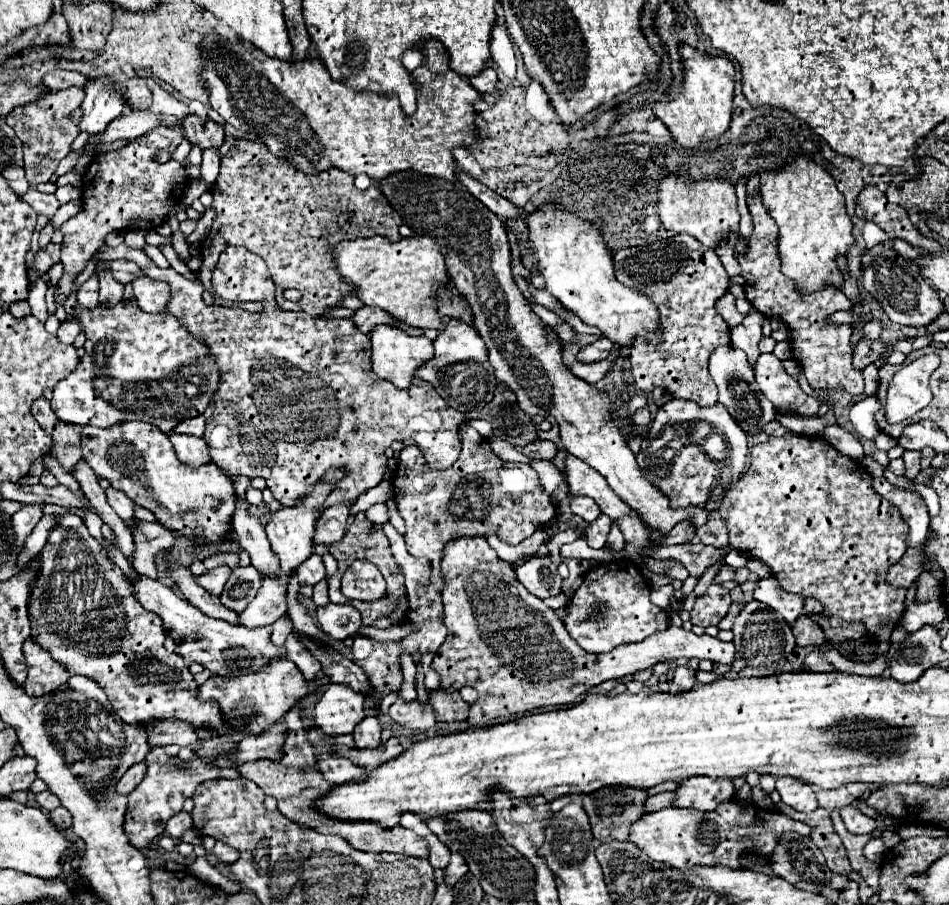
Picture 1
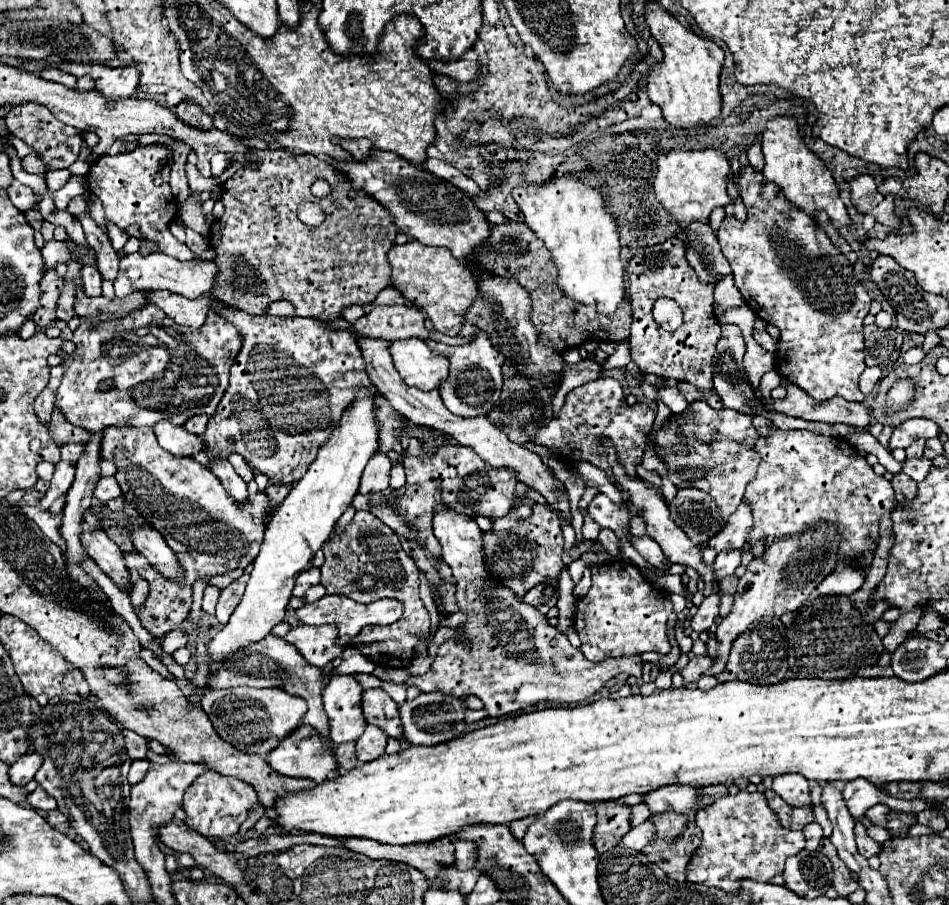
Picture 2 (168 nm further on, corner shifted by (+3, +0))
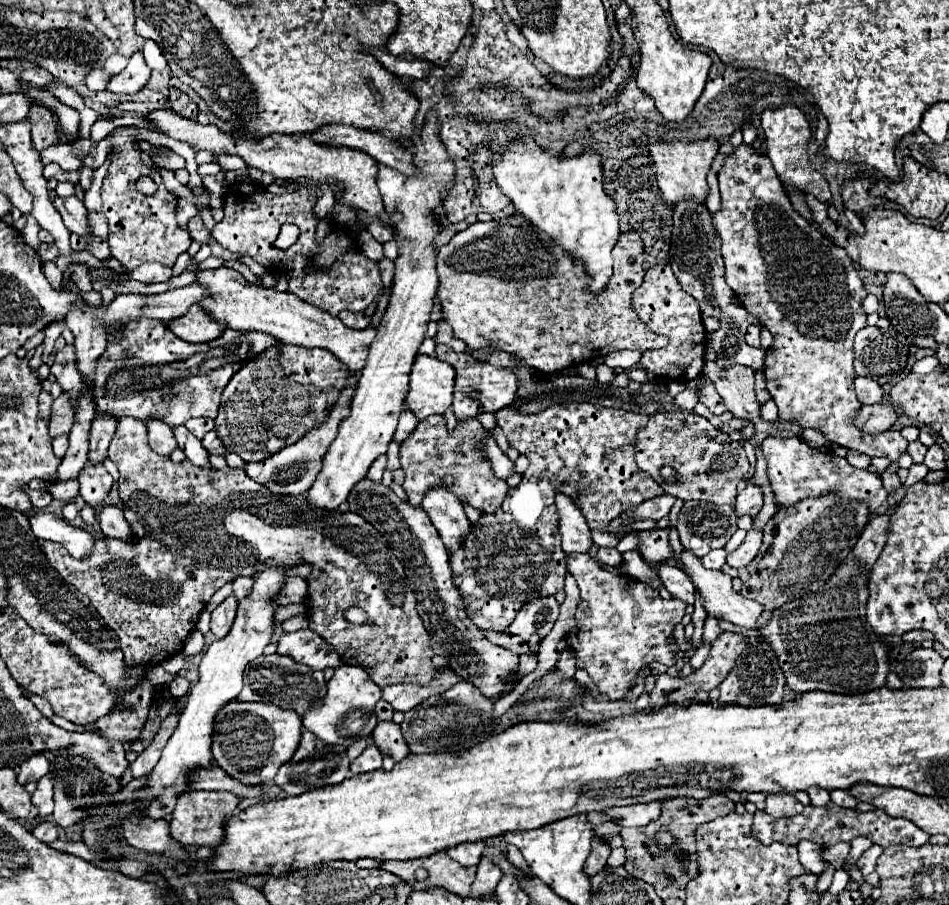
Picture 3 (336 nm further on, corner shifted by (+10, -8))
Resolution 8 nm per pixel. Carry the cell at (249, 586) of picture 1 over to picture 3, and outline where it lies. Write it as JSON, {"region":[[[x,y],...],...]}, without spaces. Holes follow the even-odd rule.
{"region":[[[228,596],[214,612],[212,612],[212,632],[222,638],[228,634],[228,628],[232,628],[232,622],[236,618],[236,598]]]}

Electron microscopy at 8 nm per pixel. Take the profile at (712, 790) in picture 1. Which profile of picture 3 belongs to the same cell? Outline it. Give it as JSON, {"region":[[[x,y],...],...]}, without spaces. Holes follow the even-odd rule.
{"region":[[[660,802],[610,808],[608,812],[604,810],[604,814],[608,814],[608,818],[618,826],[646,826],[660,816]]]}

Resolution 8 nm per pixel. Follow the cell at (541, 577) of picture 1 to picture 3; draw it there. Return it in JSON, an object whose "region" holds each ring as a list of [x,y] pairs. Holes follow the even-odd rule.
{"region":[[[554,596],[534,598],[520,608],[508,632],[518,634],[524,640],[528,640],[532,634],[538,634],[540,640],[544,640],[552,630],[556,618],[558,618],[558,602]]]}

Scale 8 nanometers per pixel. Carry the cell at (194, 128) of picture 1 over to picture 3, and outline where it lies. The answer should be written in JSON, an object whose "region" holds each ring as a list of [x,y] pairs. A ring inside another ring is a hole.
{"region":[[[170,88],[170,108],[176,112],[176,114],[182,114],[184,118],[196,118],[198,114],[198,106],[194,100],[188,98],[188,94],[184,94],[182,90],[178,88]]]}

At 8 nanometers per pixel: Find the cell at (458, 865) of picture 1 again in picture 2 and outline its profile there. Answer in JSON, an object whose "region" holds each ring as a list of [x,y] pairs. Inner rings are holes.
{"region":[[[457,840],[455,842],[455,862],[453,862],[453,868],[457,868],[457,870],[469,870],[469,868],[475,866],[475,860],[477,860],[475,842]]]}

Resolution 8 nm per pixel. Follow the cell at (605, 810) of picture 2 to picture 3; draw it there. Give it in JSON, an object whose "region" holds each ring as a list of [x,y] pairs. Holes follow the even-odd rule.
{"region":[[[592,838],[592,852],[584,864],[584,872],[588,876],[594,876],[598,874],[604,866],[606,866],[606,860],[610,856],[610,846],[604,844],[600,838]]]}

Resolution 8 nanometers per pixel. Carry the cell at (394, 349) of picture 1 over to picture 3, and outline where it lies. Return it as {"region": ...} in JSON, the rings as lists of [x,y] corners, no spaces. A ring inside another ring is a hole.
{"region":[[[420,354],[412,366],[406,406],[424,420],[430,414],[444,414],[452,406],[456,372],[448,362]]]}

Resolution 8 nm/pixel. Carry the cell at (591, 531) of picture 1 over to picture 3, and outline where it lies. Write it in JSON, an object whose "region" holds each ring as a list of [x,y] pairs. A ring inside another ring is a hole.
{"region":[[[600,548],[596,560],[602,566],[620,566],[622,564],[622,554],[616,548]]]}

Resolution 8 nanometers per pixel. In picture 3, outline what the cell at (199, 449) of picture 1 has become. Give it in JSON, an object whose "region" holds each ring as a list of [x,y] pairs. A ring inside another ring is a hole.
{"region":[[[148,418],[146,420],[146,426],[148,426],[148,438],[150,438],[150,448],[162,456],[168,456],[178,444],[176,444],[176,438],[172,434],[172,428],[158,420],[158,418]]]}

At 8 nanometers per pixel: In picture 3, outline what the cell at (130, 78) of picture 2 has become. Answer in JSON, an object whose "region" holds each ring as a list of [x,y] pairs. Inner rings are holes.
{"region":[[[136,52],[136,54],[132,54],[128,66],[120,74],[112,76],[108,90],[118,92],[118,94],[134,94],[146,86],[146,82],[150,80],[150,74],[152,74],[152,70],[142,60],[142,54]]]}

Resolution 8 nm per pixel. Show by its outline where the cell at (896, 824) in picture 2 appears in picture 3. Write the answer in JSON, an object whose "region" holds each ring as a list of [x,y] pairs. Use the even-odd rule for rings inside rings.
{"region":[[[828,802],[828,806],[816,808],[816,806],[806,806],[798,816],[794,818],[778,818],[774,820],[772,816],[768,816],[766,812],[758,810],[754,814],[754,824],[752,824],[752,834],[754,838],[758,838],[764,846],[776,842],[784,842],[784,844],[798,844],[800,840],[810,840],[814,844],[818,844],[820,848],[830,848],[838,842],[850,842],[856,836],[866,836],[870,838],[874,844],[888,848],[892,844],[906,844],[906,846],[922,846],[928,842],[930,834],[926,834],[924,830],[920,830],[918,826],[912,826],[912,822],[904,820],[904,818],[892,818],[888,814],[884,814],[882,810],[872,810],[872,812],[854,812],[850,808],[840,808],[834,802]]]}

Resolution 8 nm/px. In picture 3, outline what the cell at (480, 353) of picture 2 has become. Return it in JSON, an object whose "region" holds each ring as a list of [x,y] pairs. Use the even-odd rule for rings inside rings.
{"region":[[[438,344],[436,354],[440,360],[446,360],[454,366],[456,370],[456,386],[454,386],[454,404],[452,410],[456,418],[468,418],[468,416],[478,416],[482,412],[498,412],[506,406],[510,406],[516,400],[516,390],[518,390],[518,376],[510,370],[500,370],[494,368],[488,362],[474,360],[470,354],[456,354],[452,348]]]}

